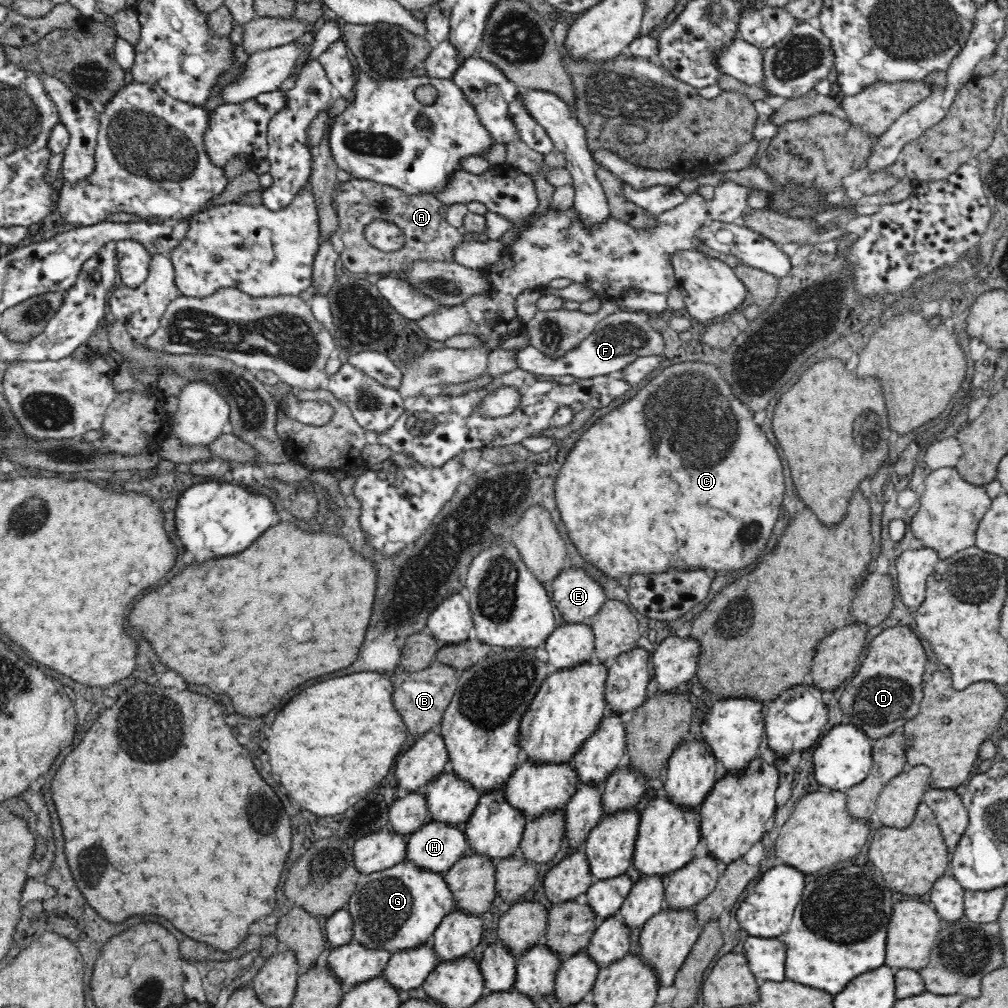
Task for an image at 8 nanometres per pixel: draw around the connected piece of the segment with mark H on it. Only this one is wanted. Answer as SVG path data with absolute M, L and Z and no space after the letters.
M426 822L420 826L414 834L407 838L407 860L416 866L422 866L426 870L444 875L462 856L472 854L470 843L466 838L464 827L452 826L447 822Z

